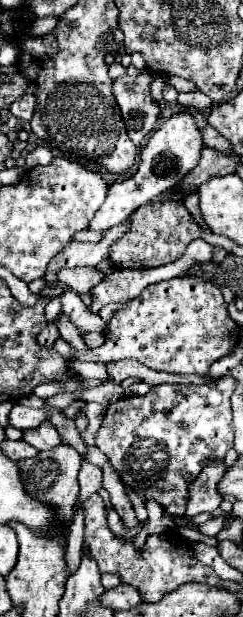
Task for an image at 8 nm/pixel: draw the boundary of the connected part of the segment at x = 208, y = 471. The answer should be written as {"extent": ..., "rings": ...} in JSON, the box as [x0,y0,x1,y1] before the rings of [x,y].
{"extent":[186,460,224,516],"rings":[[[222,460],[208,462],[208,466],[202,470],[202,474],[196,478],[196,482],[190,486],[186,516],[196,516],[200,512],[218,510],[222,496],[218,494],[216,486],[222,480],[222,476],[224,476],[224,462]]]}

